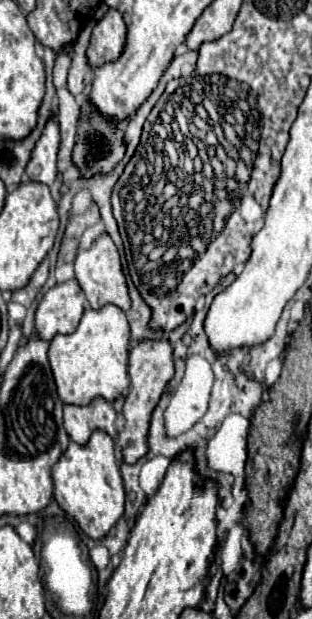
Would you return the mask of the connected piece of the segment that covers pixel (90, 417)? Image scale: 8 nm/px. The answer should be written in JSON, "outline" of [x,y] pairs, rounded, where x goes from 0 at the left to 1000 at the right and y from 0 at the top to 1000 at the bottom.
{"outline":[[[304,645],[279,658],[208,654],[202,667],[208,667],[202,670],[208,696],[221,700],[228,712],[240,712],[247,719],[279,719],[292,700],[304,700],[311,693],[337,696],[356,706],[375,703],[375,693],[369,693],[375,667],[362,654],[330,645]]]}

